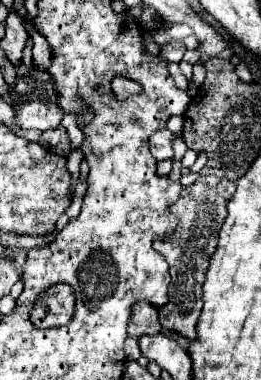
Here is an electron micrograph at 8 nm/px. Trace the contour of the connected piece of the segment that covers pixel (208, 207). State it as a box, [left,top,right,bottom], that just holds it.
[156,176,234,338]

